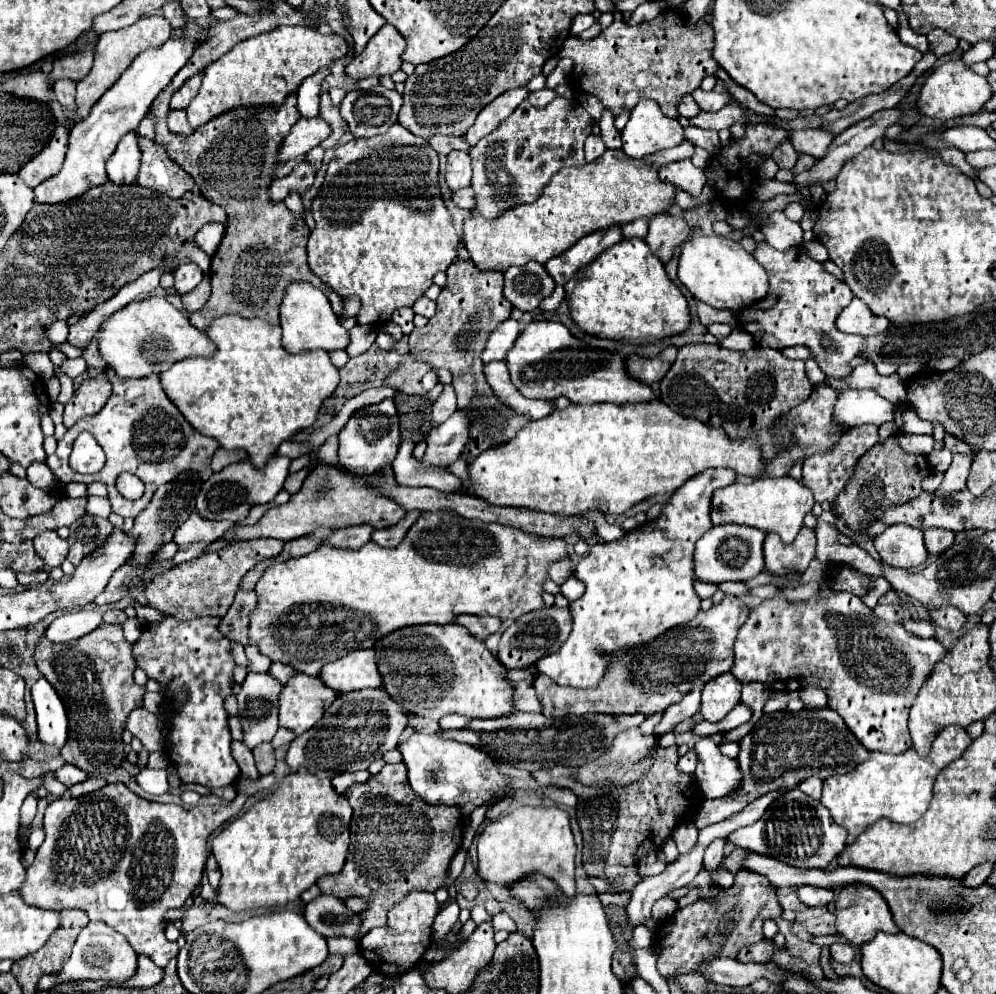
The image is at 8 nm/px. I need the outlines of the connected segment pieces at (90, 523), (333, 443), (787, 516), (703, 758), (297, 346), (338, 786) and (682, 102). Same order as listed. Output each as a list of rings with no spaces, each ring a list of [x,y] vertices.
[[[85,514],[85,518],[79,518],[71,528],[69,534],[69,556],[67,560],[77,566],[85,556],[93,554],[99,546],[105,544],[105,538],[109,538],[113,534],[113,526],[107,518],[99,518],[99,516],[91,516]]]
[[[329,436],[327,442],[319,448],[319,460],[325,464],[339,466],[339,462],[337,462],[337,436]]]
[[[785,476],[785,478],[761,478],[751,484],[731,484],[725,488],[715,490],[713,494],[713,508],[711,520],[713,524],[745,524],[753,528],[761,528],[763,532],[775,532],[781,536],[785,544],[791,544],[797,532],[803,528],[803,518],[811,512],[815,500],[807,486],[799,480]]]
[[[709,736],[701,738],[695,744],[695,750],[699,754],[695,778],[703,796],[707,800],[713,800],[733,794],[743,778],[739,762],[723,756],[719,746]]]
[[[309,284],[289,286],[281,302],[281,328],[283,328],[283,348],[289,354],[299,354],[303,350],[345,350],[349,346],[349,332],[341,326],[341,320],[331,310],[327,296]]]
[[[361,770],[361,772],[349,772],[349,774],[339,774],[339,776],[335,776],[331,782],[333,782],[333,790],[337,792],[337,794],[343,794],[351,784],[355,784],[355,782],[367,782],[369,780],[369,772],[367,770]]]
[[[685,94],[685,96],[681,96],[681,98],[679,98],[677,110],[679,110],[679,114],[681,114],[681,116],[685,116],[685,118],[693,118],[693,114],[697,114],[697,112],[699,112],[699,106],[693,102],[693,98],[691,98],[689,94]]]

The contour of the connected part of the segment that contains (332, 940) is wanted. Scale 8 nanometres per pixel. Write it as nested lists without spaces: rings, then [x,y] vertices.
[[[329,936],[327,944],[329,944],[329,954],[349,956],[349,954],[355,954],[359,950],[357,942],[353,938],[347,938],[347,936]]]

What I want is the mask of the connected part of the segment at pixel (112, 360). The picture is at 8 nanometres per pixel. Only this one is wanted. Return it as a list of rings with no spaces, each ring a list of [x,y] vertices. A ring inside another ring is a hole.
[[[151,296],[141,302],[131,302],[125,308],[111,314],[99,330],[99,352],[105,362],[123,378],[145,378],[149,374],[161,374],[171,364],[189,358],[209,358],[215,352],[215,344],[207,334],[191,326],[189,318],[179,312],[165,298]]]

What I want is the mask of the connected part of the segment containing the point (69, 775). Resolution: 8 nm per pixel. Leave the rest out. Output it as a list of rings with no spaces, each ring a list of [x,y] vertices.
[[[63,764],[63,766],[55,772],[55,778],[57,778],[61,784],[65,784],[65,788],[71,788],[71,786],[75,786],[75,784],[85,782],[85,780],[89,778],[89,774],[83,772],[83,770],[79,770],[77,766]]]

